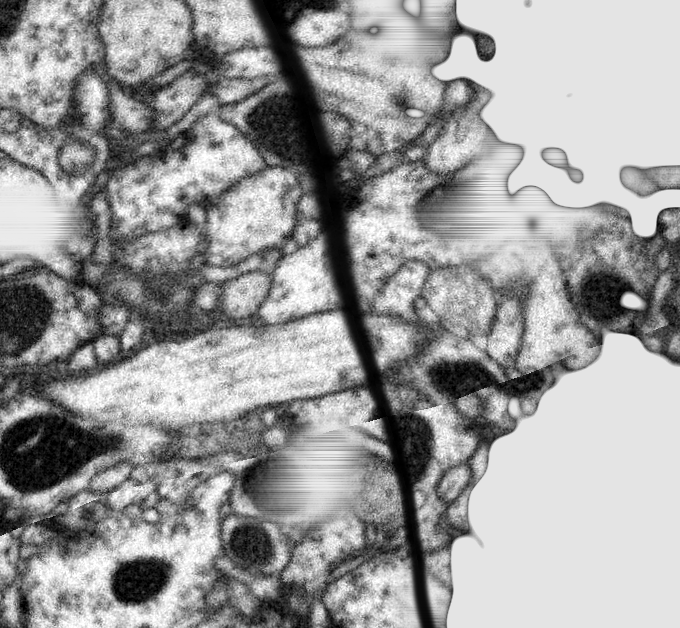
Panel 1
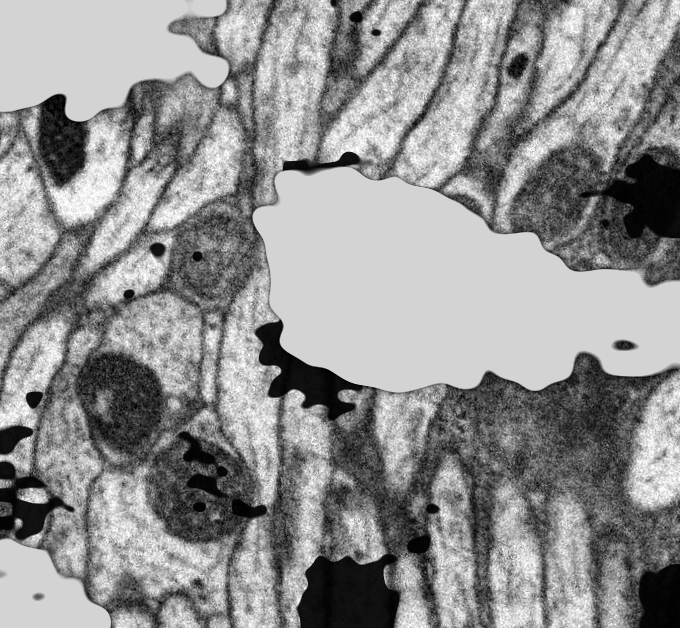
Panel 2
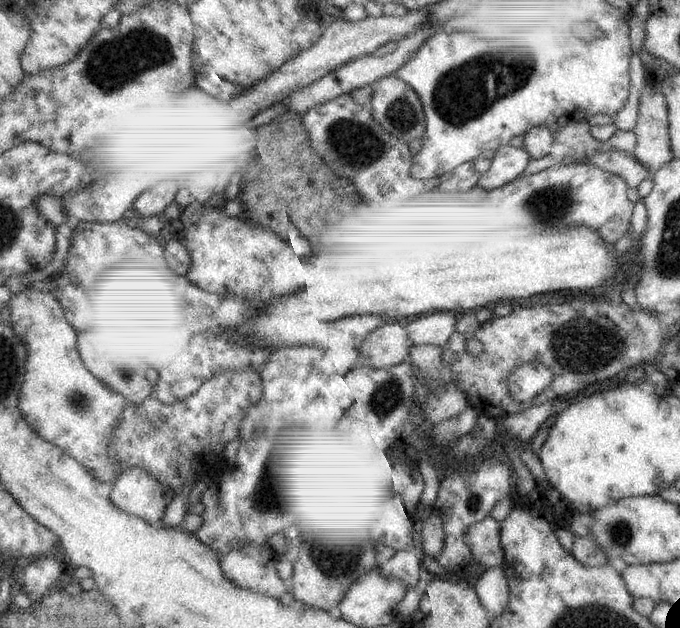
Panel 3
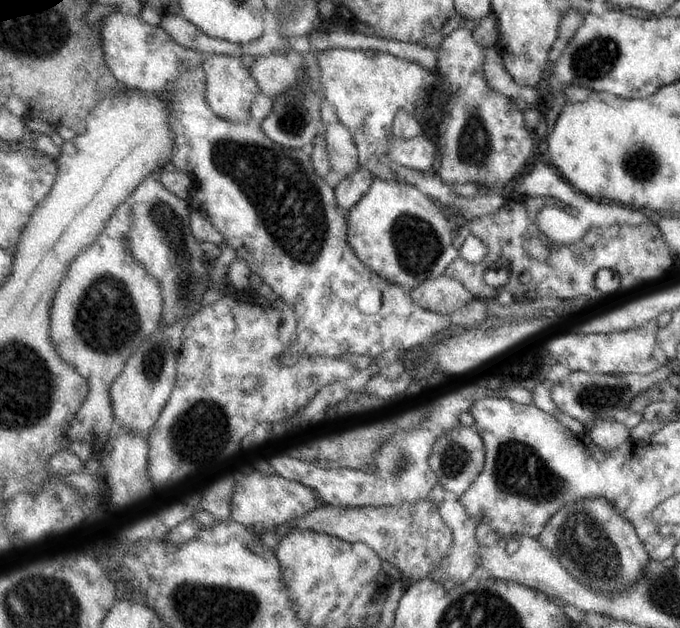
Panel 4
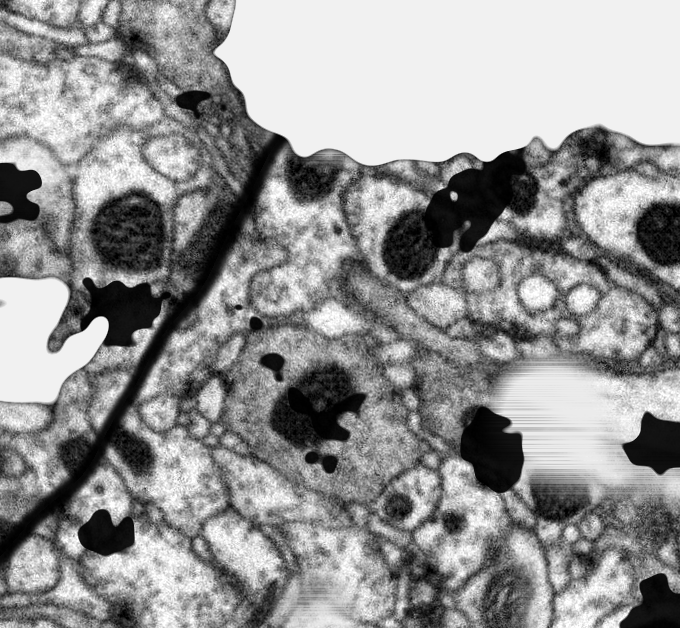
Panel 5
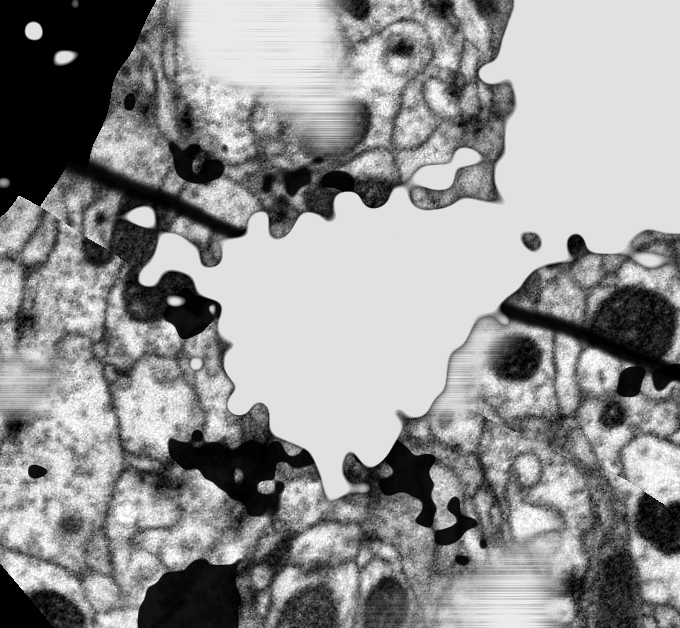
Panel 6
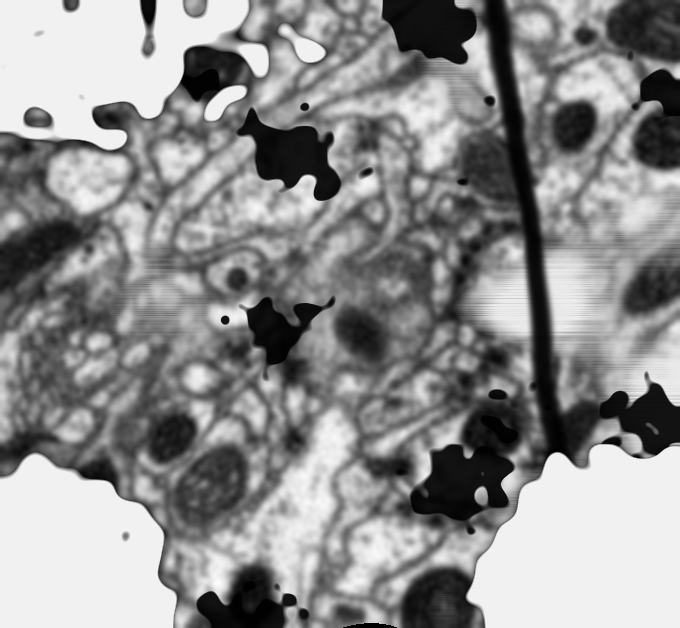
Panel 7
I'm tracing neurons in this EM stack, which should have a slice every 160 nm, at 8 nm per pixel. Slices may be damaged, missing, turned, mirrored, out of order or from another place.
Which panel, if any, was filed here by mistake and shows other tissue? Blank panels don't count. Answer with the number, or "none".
2

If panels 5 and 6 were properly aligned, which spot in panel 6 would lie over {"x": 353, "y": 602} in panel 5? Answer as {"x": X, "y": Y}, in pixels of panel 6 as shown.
{"x": 177, "y": 536}

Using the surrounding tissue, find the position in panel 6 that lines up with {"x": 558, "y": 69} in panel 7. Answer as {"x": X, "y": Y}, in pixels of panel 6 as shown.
{"x": 356, "y": 58}

